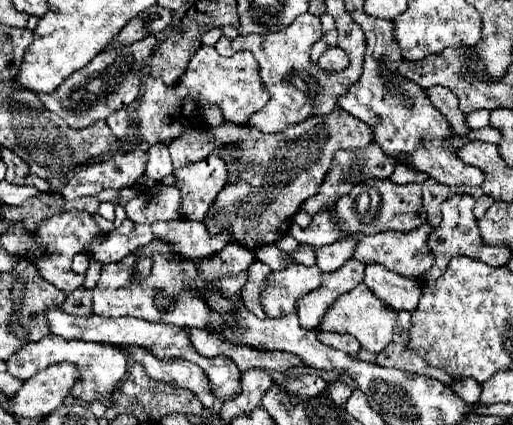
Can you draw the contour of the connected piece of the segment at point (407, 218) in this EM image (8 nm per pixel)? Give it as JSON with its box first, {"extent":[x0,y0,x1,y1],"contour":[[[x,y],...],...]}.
{"extent":[288,179,426,247],"contour":[[[370,179],[362,185],[356,185],[348,195],[340,197],[336,207],[336,221],[330,217],[330,211],[316,213],[312,217],[312,223],[306,229],[290,229],[288,233],[300,241],[310,243],[314,247],[324,247],[330,243],[336,243],[344,239],[346,235],[358,233],[358,235],[374,235],[382,231],[410,231],[418,225],[426,223],[426,209],[422,204],[421,184],[398,185],[390,179]]]}

